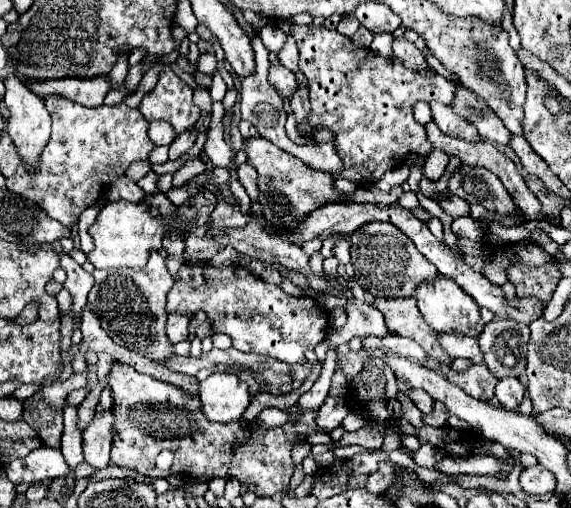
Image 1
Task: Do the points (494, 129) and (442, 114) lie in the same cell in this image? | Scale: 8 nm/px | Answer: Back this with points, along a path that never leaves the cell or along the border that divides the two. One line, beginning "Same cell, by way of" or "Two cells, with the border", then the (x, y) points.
Two cells, with the border (451, 104), (454, 113), (468, 119), (470, 123), (476, 126), (483, 140)

